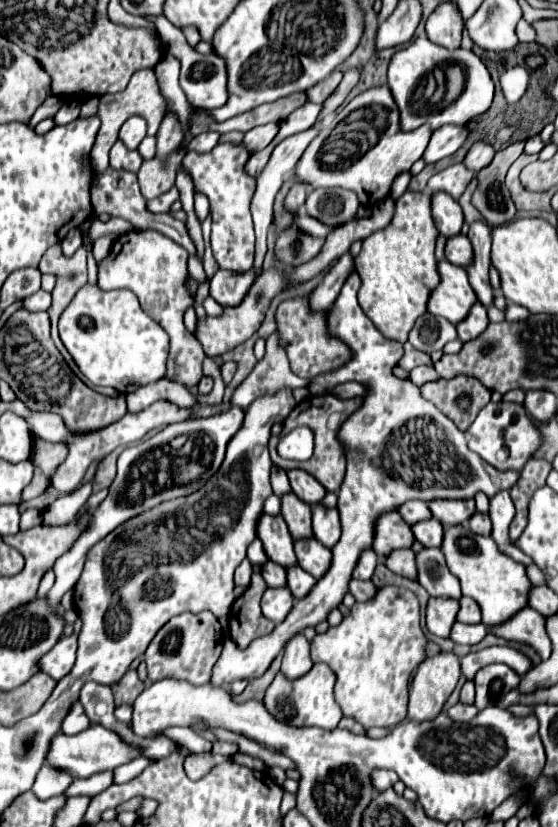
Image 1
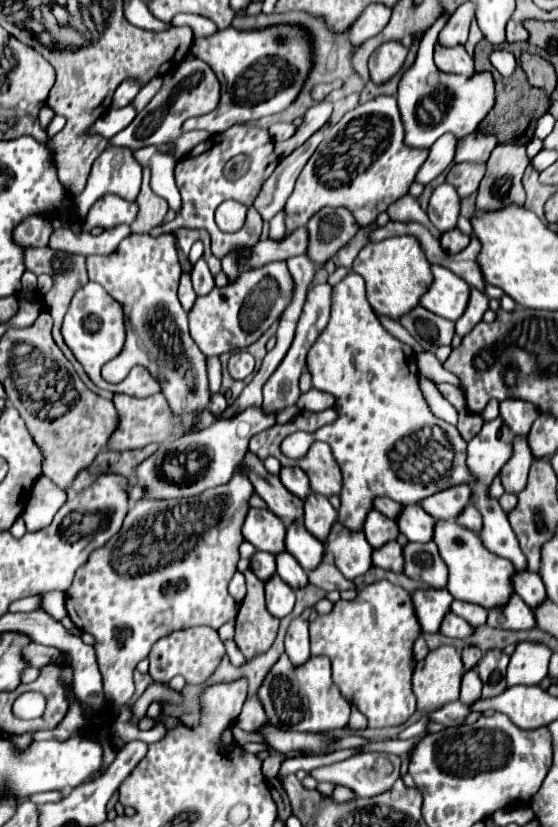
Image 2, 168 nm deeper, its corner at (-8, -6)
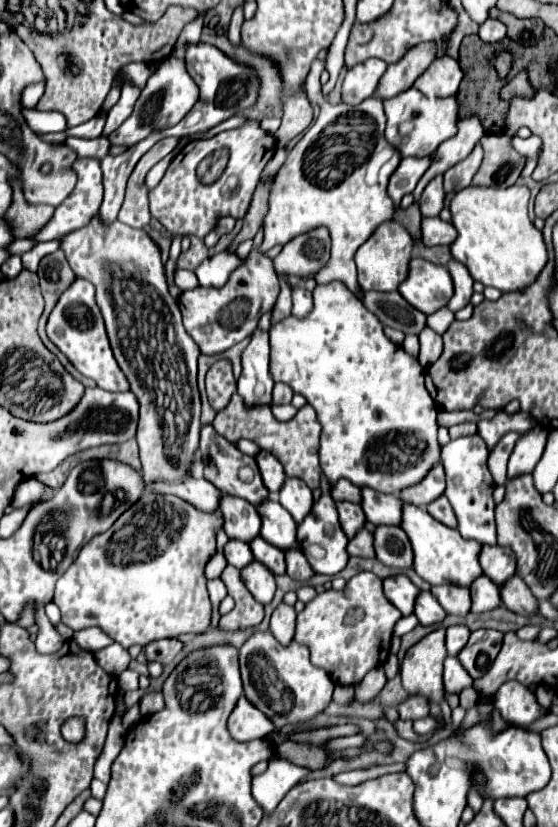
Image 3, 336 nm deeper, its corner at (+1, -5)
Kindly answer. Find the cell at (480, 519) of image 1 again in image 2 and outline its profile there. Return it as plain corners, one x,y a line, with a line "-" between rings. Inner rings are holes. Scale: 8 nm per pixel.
470,504
464,508
464,512
458,516
456,520
460,526
468,528
468,530
474,530
474,532
480,532
482,528
482,518
480,518
480,512
476,512
476,508

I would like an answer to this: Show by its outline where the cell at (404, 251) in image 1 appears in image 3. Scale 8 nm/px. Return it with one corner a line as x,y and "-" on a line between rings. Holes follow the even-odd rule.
395,221
381,223
375,233
369,237
367,243
363,243
355,255
357,263
357,275
359,285
363,289
375,289
375,291
395,291
399,283
407,277
409,259
413,251
413,239
407,233
407,229

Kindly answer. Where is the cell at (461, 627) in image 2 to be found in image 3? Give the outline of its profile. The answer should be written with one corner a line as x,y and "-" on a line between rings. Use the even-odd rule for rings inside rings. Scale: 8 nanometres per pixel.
419,591
419,599
415,599
415,617
419,619
421,625
433,625
443,621
445,611
443,607
439,607
431,591

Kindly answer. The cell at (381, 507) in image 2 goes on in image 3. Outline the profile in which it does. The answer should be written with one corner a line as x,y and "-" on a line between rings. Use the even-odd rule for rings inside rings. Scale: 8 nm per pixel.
339,479
333,487
331,487
331,497
335,501
351,501
351,503
361,503
361,489
357,485
353,485
347,479

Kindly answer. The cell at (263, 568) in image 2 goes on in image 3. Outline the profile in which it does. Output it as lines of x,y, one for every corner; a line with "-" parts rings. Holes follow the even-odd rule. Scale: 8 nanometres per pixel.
237,539
227,541
227,545
223,547
223,555
225,555
227,563
235,565
237,569
241,569
241,567
245,567
247,563
253,561
253,555
251,555
249,545
247,545
247,543
241,543
241,541
237,541

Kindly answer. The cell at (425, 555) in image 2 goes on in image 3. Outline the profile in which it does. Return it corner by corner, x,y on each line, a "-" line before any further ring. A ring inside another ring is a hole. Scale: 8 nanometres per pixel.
377,525
373,531
375,557
391,567
405,569
413,565
413,551
405,531
397,525

